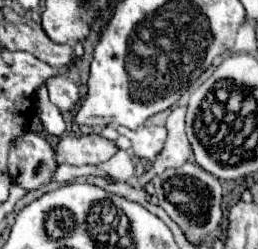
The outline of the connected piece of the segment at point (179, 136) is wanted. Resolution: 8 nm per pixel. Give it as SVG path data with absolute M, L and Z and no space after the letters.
M175 106L167 118L167 130L169 130L169 138L165 148L159 152L159 156L155 158L155 164L133 182L135 188L145 190L145 184L151 182L151 178L155 178L157 174L161 174L167 168L175 168L175 166L183 166L185 162L191 160L191 144L185 136L185 108L183 106Z

